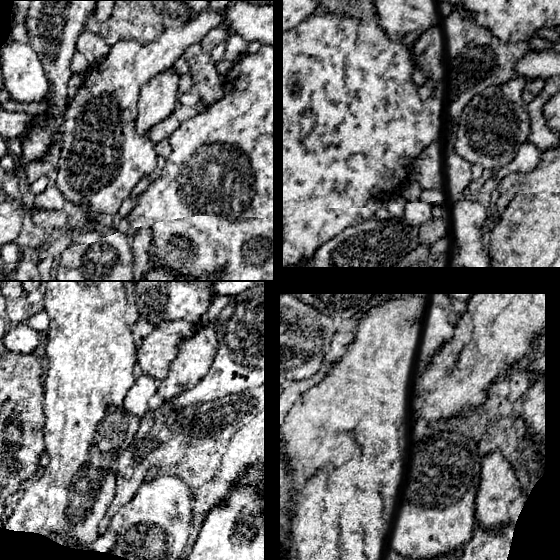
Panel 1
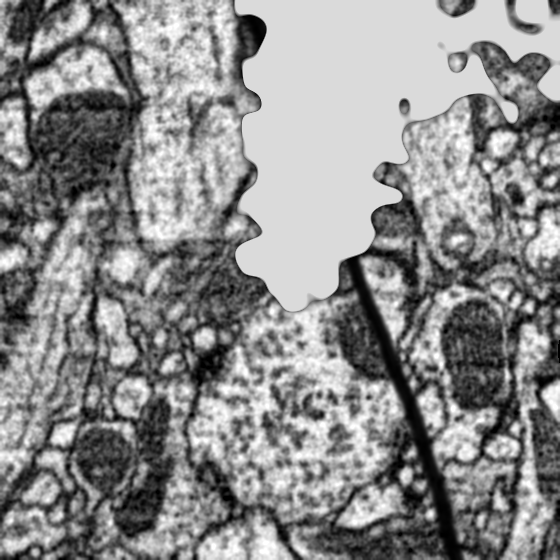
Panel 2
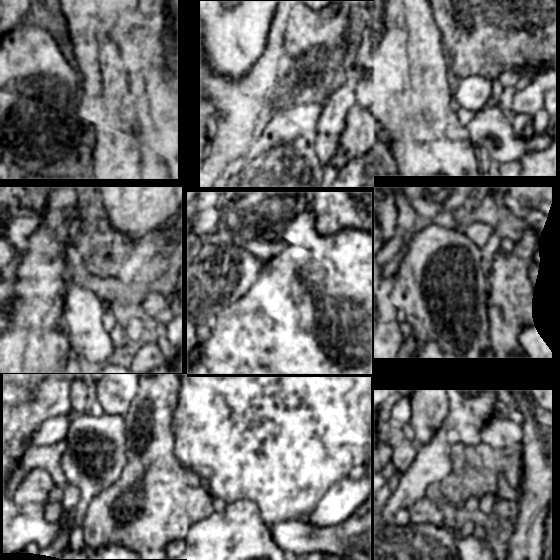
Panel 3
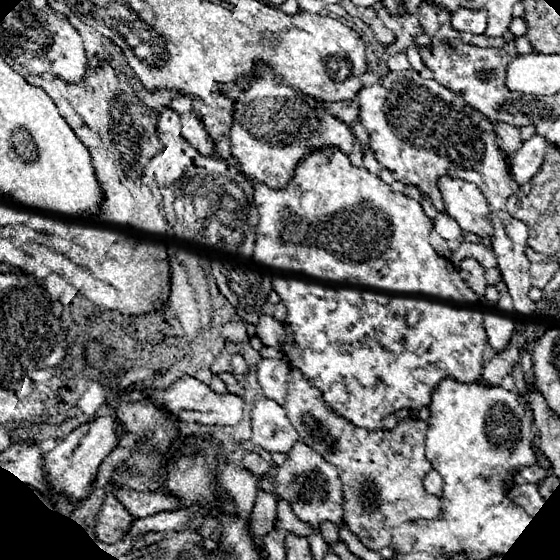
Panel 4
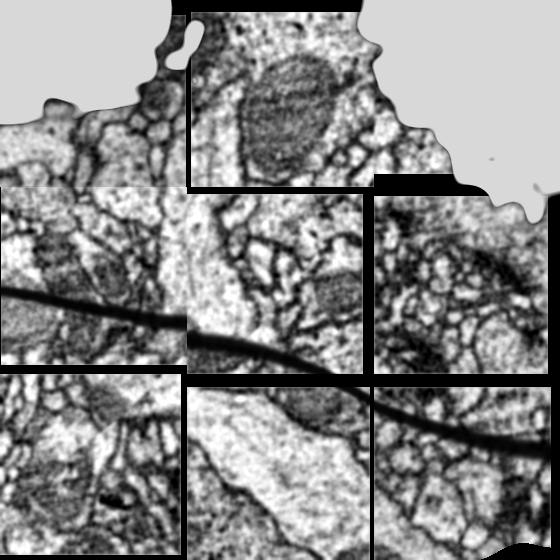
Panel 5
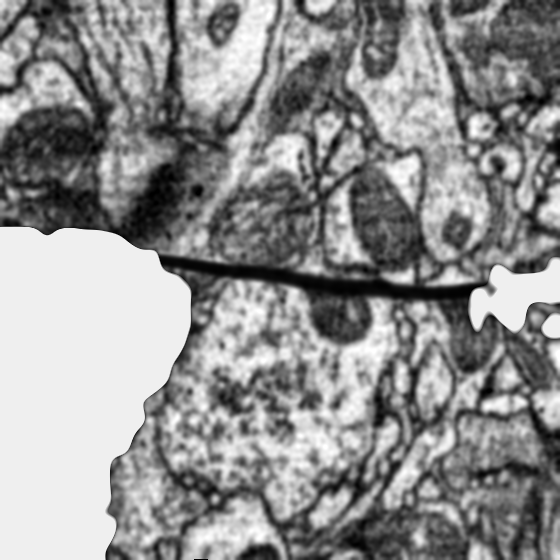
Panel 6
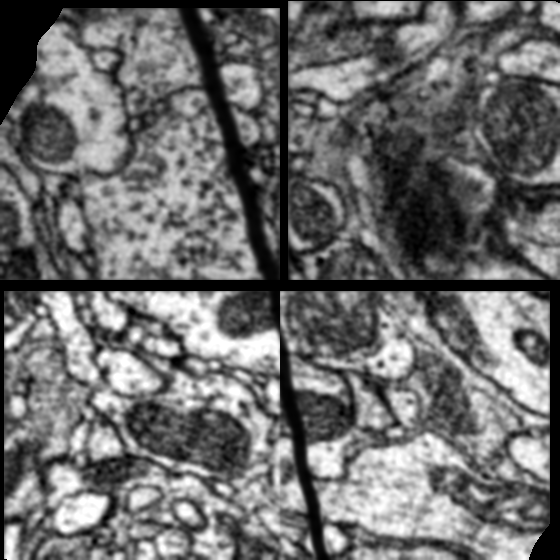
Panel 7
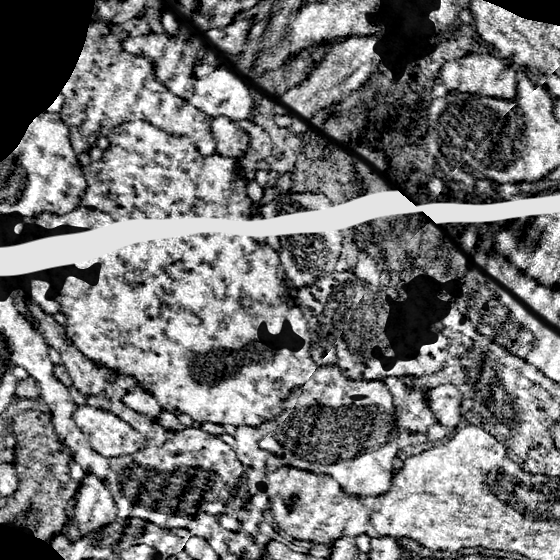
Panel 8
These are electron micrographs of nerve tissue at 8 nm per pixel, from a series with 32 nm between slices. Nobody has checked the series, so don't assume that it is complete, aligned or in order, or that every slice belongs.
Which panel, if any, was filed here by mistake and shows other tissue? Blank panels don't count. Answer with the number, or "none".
5

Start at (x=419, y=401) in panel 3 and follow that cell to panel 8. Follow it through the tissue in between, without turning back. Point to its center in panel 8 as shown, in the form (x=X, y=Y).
(x=107, y=435)

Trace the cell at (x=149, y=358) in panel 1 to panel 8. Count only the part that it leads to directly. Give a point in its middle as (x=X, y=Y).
(x=411, y=412)

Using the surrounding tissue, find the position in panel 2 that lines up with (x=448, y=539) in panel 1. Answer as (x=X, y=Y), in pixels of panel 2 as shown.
(x=44, y=70)

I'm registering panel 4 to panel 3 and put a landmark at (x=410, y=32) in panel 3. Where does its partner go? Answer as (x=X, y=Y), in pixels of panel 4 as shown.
(x=179, y=18)

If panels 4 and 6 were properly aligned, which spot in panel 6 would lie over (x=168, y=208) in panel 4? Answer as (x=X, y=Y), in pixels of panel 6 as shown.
(x=249, y=179)

